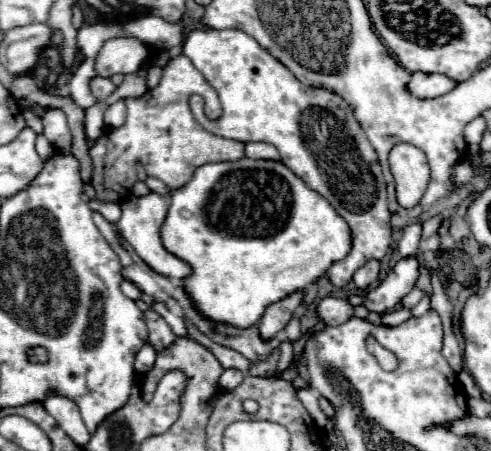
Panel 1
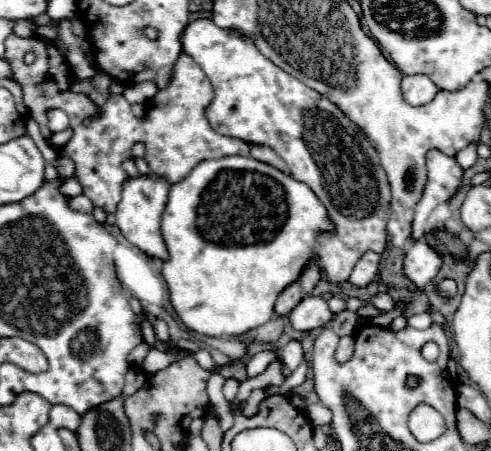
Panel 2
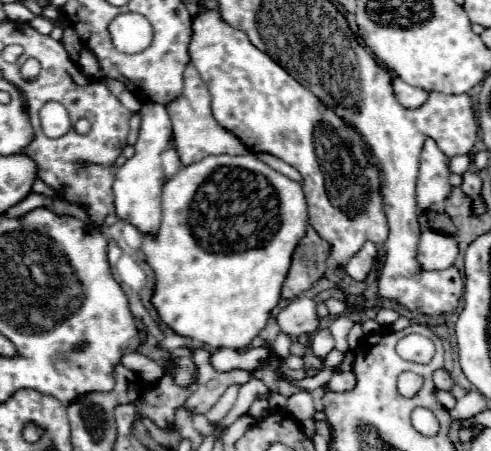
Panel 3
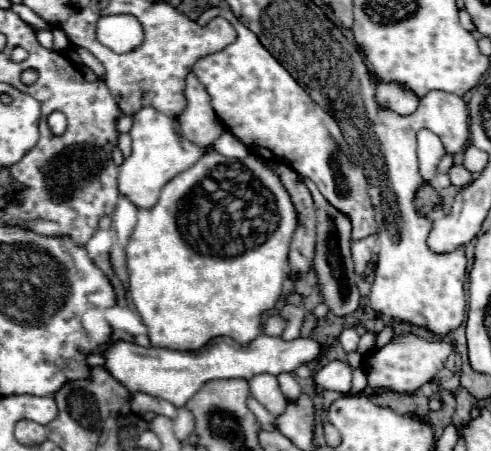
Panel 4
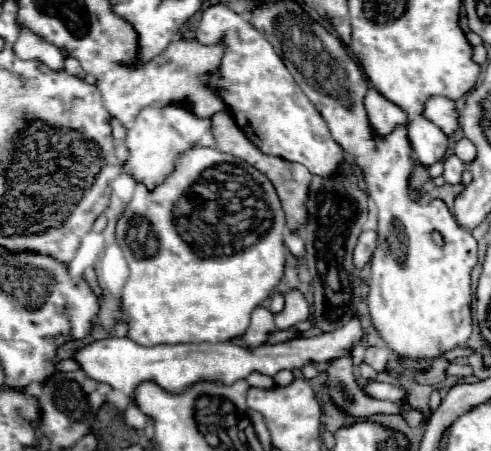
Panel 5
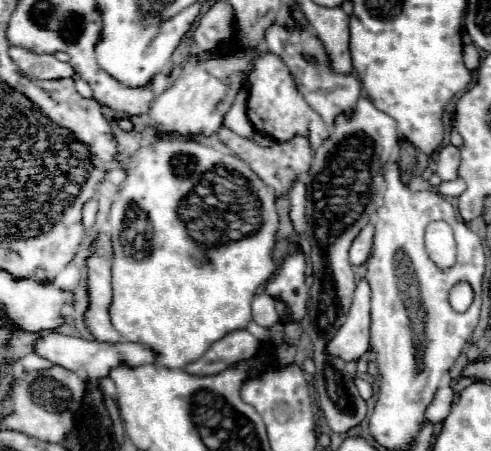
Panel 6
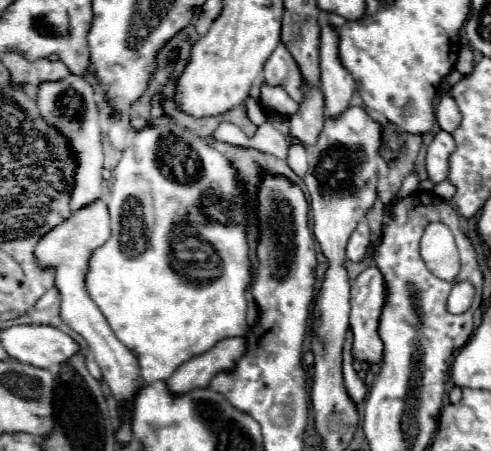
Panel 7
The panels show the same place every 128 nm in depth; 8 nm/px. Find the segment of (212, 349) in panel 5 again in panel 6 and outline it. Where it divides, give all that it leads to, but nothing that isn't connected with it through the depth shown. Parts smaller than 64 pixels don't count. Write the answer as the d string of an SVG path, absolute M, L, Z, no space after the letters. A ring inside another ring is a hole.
M360 280L350 314L348 314L348 322L344 322L338 334L326 344L326 354L338 356L344 362L350 362L350 360L358 360L368 350L368 346L370 346L370 286L366 280ZM50 332L46 338L40 338L36 342L36 354L64 366L72 372L78 372L84 378L90 380L100 380L106 378L116 364L132 364L132 368L138 368L140 364L154 364L156 362L156 352L144 344L128 344L128 342L98 342L98 340L84 340L84 338L74 338L74 336L64 336L58 332Z

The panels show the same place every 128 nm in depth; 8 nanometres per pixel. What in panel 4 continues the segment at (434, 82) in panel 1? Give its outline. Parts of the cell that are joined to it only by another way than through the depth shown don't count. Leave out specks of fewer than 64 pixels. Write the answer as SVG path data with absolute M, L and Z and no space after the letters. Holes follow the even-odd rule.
M388 82L378 84L376 100L380 106L386 106L398 114L412 114L420 102L420 98L408 86L388 84Z

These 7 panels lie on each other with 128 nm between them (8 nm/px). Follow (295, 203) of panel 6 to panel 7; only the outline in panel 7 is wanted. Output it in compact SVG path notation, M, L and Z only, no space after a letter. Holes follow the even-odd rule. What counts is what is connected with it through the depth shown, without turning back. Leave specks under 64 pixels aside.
M288 138L288 142L290 142L290 148L288 148L288 160L286 160L286 162L288 162L288 166L296 172L298 178L304 178L304 172L306 172L306 168L308 168L308 160L306 160L308 152L306 152L304 146L300 146L298 140Z

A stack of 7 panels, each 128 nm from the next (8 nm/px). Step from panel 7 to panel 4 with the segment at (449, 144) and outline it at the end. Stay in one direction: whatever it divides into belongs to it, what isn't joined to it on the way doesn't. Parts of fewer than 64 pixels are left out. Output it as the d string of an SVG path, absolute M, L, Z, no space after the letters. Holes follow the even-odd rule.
M452 166L448 176L454 186L468 186L472 182L472 172L468 172L464 166Z

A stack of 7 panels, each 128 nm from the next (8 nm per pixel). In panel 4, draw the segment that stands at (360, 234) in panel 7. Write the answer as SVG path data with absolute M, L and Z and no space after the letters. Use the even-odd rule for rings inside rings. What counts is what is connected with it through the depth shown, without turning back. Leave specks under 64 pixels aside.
M368 236L364 240L358 240L352 244L352 260L354 260L354 272L356 274L362 274L374 254L374 248L376 248L376 240L374 236Z

